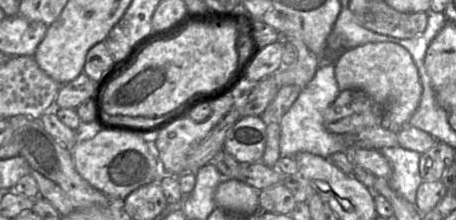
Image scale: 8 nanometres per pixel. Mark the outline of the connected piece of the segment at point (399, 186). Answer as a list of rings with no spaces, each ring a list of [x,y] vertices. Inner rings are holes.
[[[399,145],[379,150],[390,162],[392,172],[388,179],[391,188],[411,203],[416,202],[416,192],[422,183],[419,173],[421,154]]]

